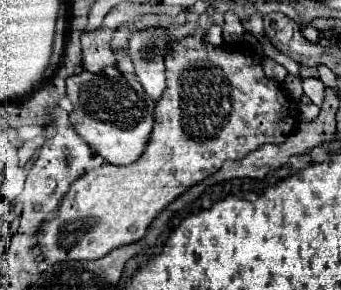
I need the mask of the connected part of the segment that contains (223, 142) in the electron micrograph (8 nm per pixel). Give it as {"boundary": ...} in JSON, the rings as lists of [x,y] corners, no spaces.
{"boundary":[[[195,32],[173,42],[173,54],[165,60],[167,92],[155,104],[155,126],[139,160],[129,166],[105,164],[83,174],[71,184],[57,208],[57,214],[41,224],[39,232],[35,234],[35,242],[43,262],[57,264],[71,260],[97,260],[119,246],[141,240],[157,212],[161,214],[191,186],[215,174],[225,160],[241,160],[267,142],[281,144],[295,130],[297,104],[291,106],[279,84],[263,76],[261,60],[251,52],[247,54],[247,50],[239,46],[235,52],[231,48],[205,46],[201,42],[203,34],[205,32]]]}

